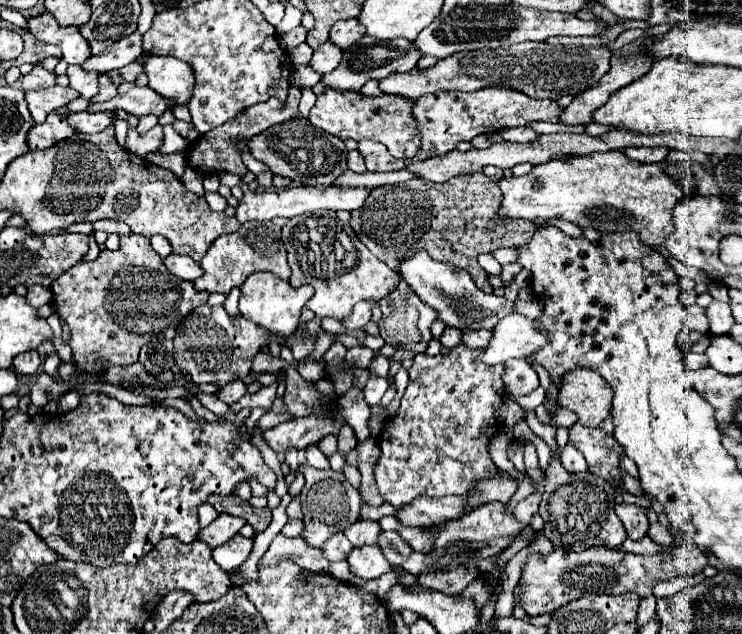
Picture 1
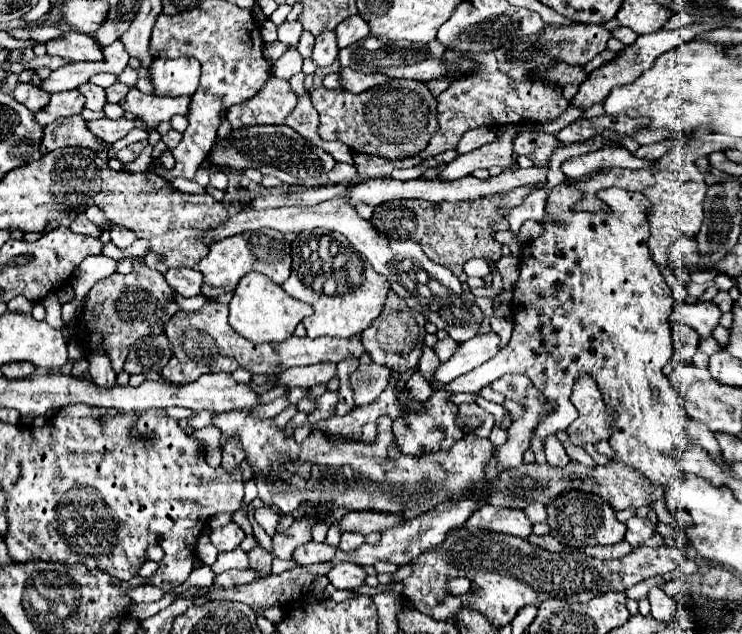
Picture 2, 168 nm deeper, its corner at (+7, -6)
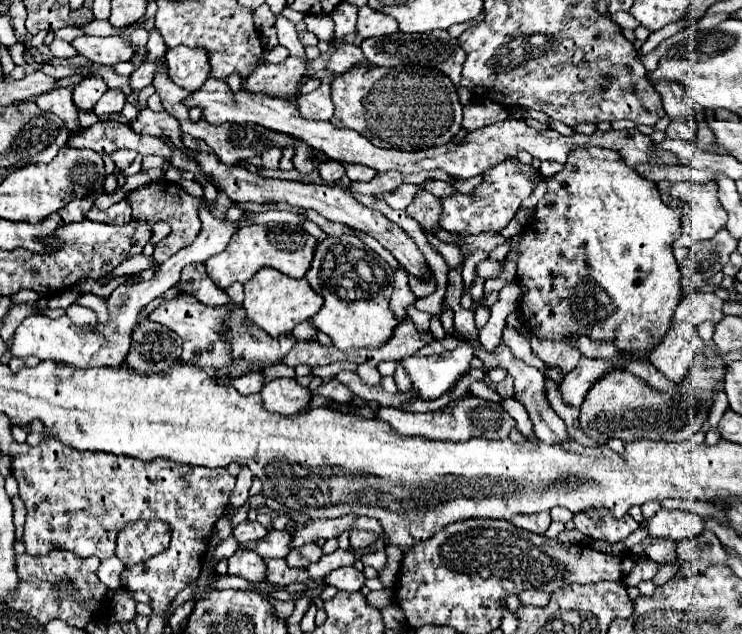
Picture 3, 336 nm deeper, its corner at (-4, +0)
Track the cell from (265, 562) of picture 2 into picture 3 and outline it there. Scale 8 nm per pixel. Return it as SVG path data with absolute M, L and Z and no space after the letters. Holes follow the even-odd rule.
M268 559L266 565L268 565L266 579L274 585L304 583L304 569L290 569L284 559Z

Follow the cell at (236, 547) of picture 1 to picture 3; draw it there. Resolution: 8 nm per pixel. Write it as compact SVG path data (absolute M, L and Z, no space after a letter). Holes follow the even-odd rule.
M238 549L228 559L228 575L238 575L252 583L262 583L266 579L266 563L260 555Z

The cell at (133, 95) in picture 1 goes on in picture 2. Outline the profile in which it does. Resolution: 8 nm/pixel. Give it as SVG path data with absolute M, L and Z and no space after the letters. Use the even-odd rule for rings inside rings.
M131 89L121 101L121 109L125 113L133 113L151 129L155 129L163 121L169 121L173 115L187 115L187 107L189 97L155 97L145 95L139 89Z

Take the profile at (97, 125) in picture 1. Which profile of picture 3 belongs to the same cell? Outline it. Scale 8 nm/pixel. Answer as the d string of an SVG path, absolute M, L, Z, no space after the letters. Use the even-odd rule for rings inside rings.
M144 109L140 111L138 119L134 123L130 123L130 127L136 133L144 133L144 135L156 135L156 137L166 137L168 141L172 141L178 148L184 148L182 143L182 129L180 123L176 121L176 117L172 117L166 111L154 113L152 109Z

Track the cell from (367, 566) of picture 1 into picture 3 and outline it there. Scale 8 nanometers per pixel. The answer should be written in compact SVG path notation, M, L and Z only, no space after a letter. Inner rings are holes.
M346 565L346 567L340 567L332 573L328 573L328 577L324 577L324 583L326 585L332 585L340 591L360 591L362 585L364 585L364 575L362 571L358 571L354 565Z

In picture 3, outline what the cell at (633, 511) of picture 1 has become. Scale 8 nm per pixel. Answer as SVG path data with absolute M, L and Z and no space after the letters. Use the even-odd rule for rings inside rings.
M660 509L652 519L646 521L646 527L652 539L664 537L672 541L692 539L704 531L704 523L698 515L690 511L668 511L668 509Z

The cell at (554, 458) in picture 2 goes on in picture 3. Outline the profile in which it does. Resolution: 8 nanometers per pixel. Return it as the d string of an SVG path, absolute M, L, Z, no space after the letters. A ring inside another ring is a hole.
M456 329L452 331L452 337L456 337L458 341L470 341L470 345L476 345L476 357L486 365L486 369L502 367L502 369L514 379L516 399L518 399L520 403L524 403L524 407L526 407L526 411L528 411L528 415L530 415L530 421L532 421L532 425L534 425L534 433L536 433L536 437L540 437L540 441L544 441L544 443L556 443L556 441L558 441L558 443L560 443L560 441L566 441L566 439L568 439L568 431L566 431L564 421L552 411L552 407L550 407L548 401L546 401L544 375L542 375L542 371L538 371L536 367L530 367L530 365L526 365L524 361L516 359L504 343L500 343L494 351L486 351L478 339L468 339L468 337L464 337L462 333L458 333Z

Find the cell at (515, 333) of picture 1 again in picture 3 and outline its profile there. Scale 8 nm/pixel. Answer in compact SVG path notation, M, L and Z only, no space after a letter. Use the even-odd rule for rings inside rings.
M462 343L454 351L446 351L442 355L404 357L402 365L418 399L434 401L462 377L462 373L470 367L472 357L474 349L468 343Z

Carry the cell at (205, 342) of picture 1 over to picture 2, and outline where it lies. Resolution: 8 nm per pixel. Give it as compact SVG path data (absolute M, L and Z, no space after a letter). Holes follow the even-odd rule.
M211 301L209 305L201 307L195 313L177 313L171 317L171 321L165 325L165 335L169 339L169 347L173 351L173 357L163 367L163 377L171 383L185 385L195 381L199 375L205 373L233 373L239 367L249 369L251 373L275 373L293 367L293 365L313 365L321 361L333 361L339 363L347 355L361 357L365 353L365 347L361 339L335 339L335 337L289 337L281 343L251 343L249 339L237 335L233 327L229 325L229 307L221 305L217 301Z

